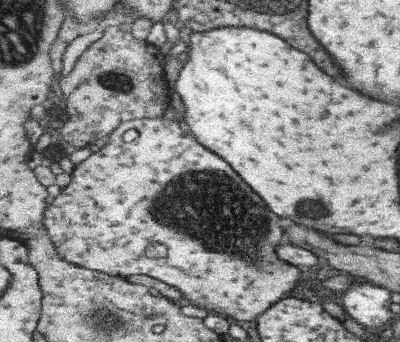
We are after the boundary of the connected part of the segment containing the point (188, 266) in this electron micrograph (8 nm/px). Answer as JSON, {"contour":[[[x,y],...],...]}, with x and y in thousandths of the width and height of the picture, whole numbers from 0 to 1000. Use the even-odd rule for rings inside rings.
{"contour":[[[403,339],[310,357],[283,383],[273,421],[263,421],[263,433],[245,436],[213,474],[188,485],[178,515],[180,523],[170,544],[158,550],[135,588],[120,599],[110,637],[110,655],[133,713],[165,763],[278,807],[315,813],[338,807],[338,801],[380,807],[443,842],[483,895],[505,898],[518,909],[535,906],[545,921],[603,944],[645,939],[678,898],[710,877],[720,854],[743,842],[743,825],[758,813],[750,781],[708,760],[693,740],[693,725],[703,719],[708,690],[713,690],[708,667],[698,661],[703,637],[673,614],[673,602],[658,591],[658,579],[643,561],[633,561],[628,544],[613,526],[603,526],[598,509],[558,462],[548,462],[538,444],[528,444],[508,421],[498,421],[483,392],[458,380],[448,357],[433,354],[433,348],[413,348]]]}

